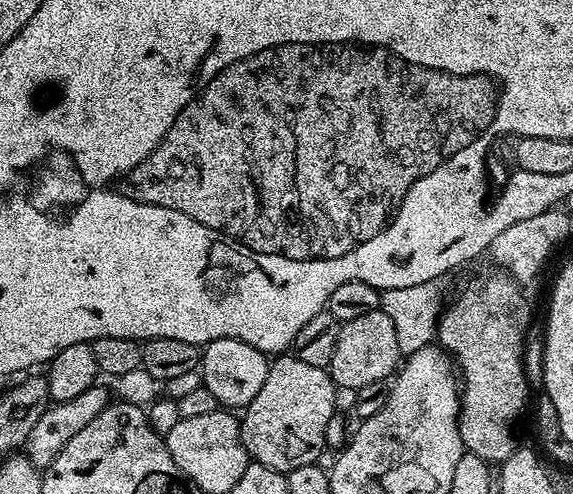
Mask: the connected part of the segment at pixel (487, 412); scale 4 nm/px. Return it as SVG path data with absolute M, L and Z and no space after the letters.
M507 272L479 274L467 282L467 287L456 296L439 315L437 342L449 352L461 375L459 403L459 431L463 449L468 454L481 456L489 464L502 464L517 448L515 429L527 406L527 374L523 371L523 341L531 326L531 306L523 295L524 287Z

